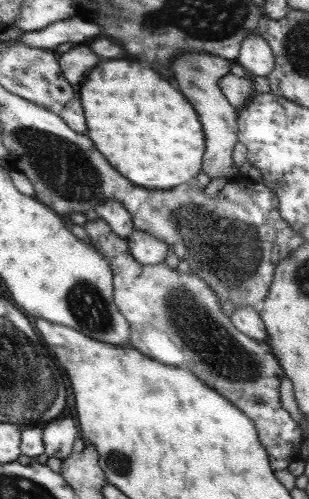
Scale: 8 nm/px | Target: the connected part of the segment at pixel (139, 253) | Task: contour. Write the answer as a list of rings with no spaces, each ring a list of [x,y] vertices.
[[[133,231],[125,241],[128,245],[128,252],[133,256],[133,259],[141,265],[157,265],[162,263],[167,253],[167,245],[145,232]]]

